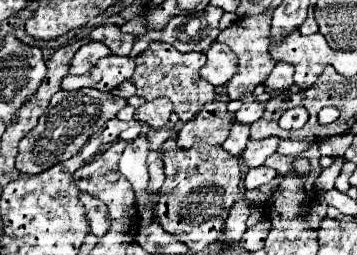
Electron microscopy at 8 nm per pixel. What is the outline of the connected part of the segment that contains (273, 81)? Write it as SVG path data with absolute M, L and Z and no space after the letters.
M277 62L273 72L267 76L267 80L263 82L263 86L271 88L271 90L281 90L281 88L289 88L293 84L293 68L287 62Z

